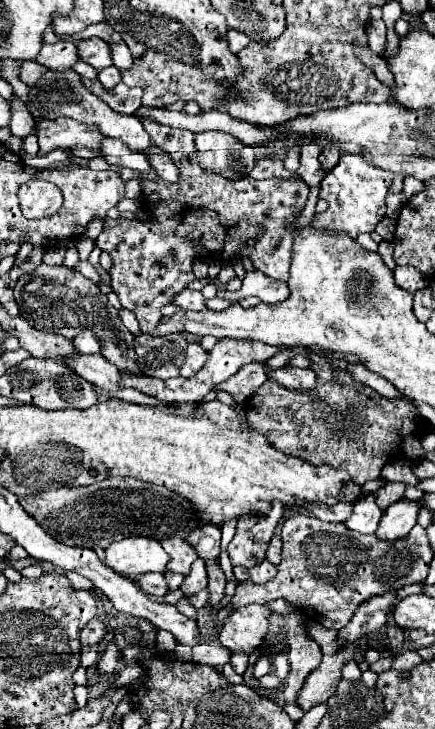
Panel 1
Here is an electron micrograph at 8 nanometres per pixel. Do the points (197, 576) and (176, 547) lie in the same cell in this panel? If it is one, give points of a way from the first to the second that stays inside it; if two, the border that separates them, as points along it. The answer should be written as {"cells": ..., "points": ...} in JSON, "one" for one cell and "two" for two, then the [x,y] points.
{"cells":"two","points":[[185,577],[190,573],[194,560],[197,560],[199,557]]}

